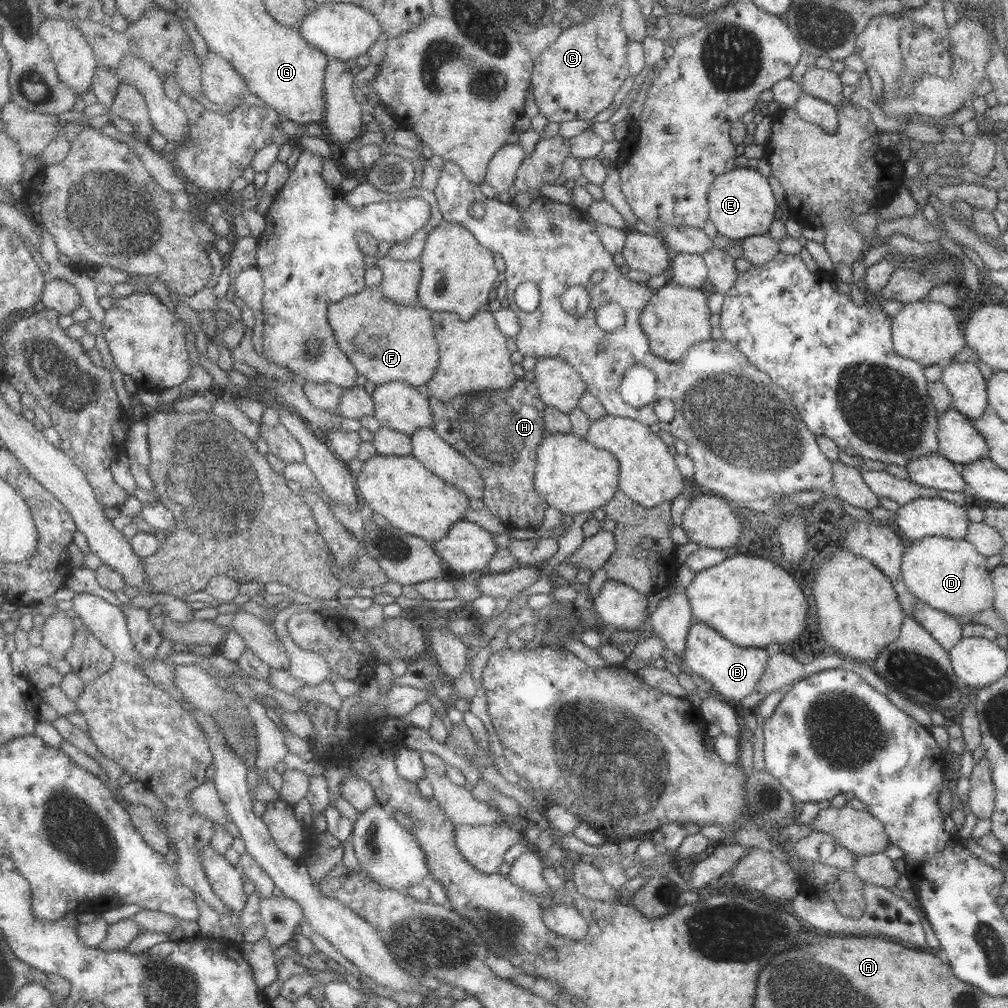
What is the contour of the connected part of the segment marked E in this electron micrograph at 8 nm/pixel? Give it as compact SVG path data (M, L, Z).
M735 167L726 174L718 175L711 184L708 200L709 220L715 224L717 232L730 240L768 234L778 208L768 179L758 169L747 167Z

